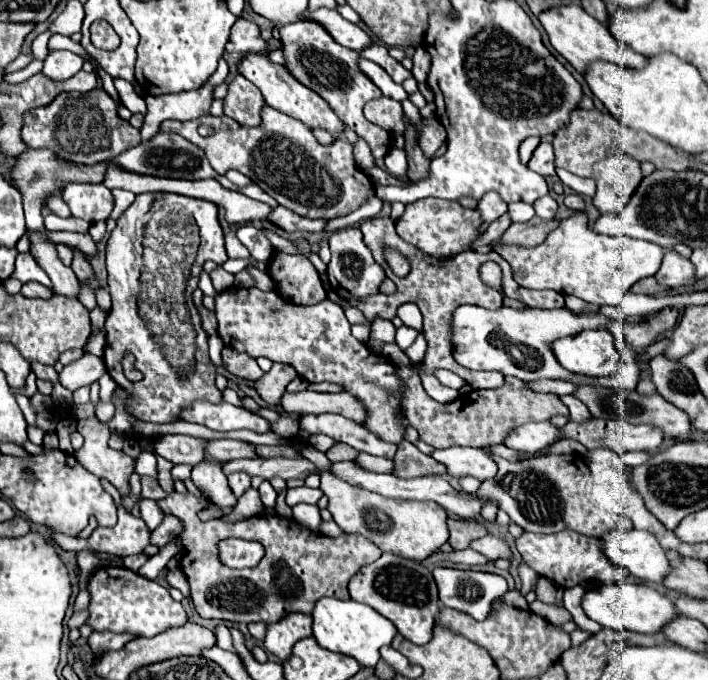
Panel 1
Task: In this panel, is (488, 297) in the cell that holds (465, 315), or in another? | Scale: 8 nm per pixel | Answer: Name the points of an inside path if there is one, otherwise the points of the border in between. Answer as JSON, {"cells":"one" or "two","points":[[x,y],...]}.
{"cells":"two","points":[[503,306],[498,308],[498,310],[488,310],[488,308],[473,304],[460,306],[453,313],[452,318],[453,353]]}

